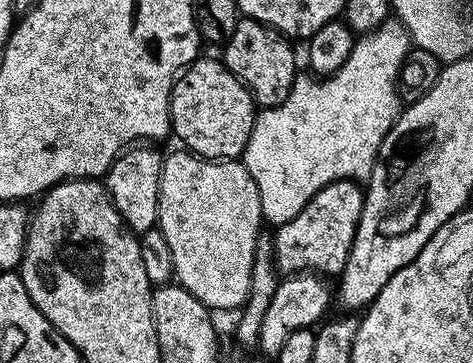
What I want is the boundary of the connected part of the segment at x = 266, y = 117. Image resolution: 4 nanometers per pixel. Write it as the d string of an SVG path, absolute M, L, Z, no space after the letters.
M384 22L371 32L360 35L358 39L356 39L353 50L349 54L349 58L332 76L316 79L314 81L316 84L303 84L303 82L296 83L283 104L279 104L275 108L264 108L256 115L255 125L249 134L249 142L243 151L241 163L247 168L247 173L251 175L253 182L257 186L259 197L261 198L263 219L268 225L271 223L271 226L278 226L285 222L289 222L293 218L297 218L297 214L301 214L301 210L304 206L327 184L332 184L338 180L363 182L370 177L371 171L375 168L375 162L379 158L379 148L383 145L383 139L387 137L389 129L395 125L395 117L398 116L401 111L401 96L397 91L397 81L399 78L399 71L405 62L407 53L410 52L413 47L413 41L411 37L408 36L407 30L403 27L402 23L391 23L392 22Z

